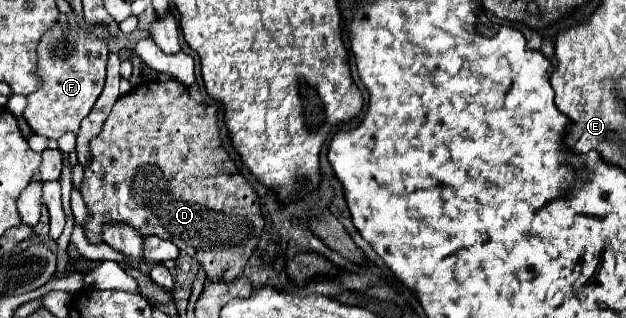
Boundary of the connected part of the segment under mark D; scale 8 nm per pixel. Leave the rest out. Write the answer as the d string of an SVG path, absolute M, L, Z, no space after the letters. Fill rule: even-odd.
M178 80L144 82L114 104L100 136L90 142L90 152L92 162L84 168L82 198L92 212L92 220L88 220L86 226L86 238L92 244L102 242L100 228L104 220L128 220L142 236L154 234L174 242L182 252L204 266L210 282L234 280L242 274L252 256L252 246L256 250L260 240L264 218L258 194L222 148L216 104L198 104Z

